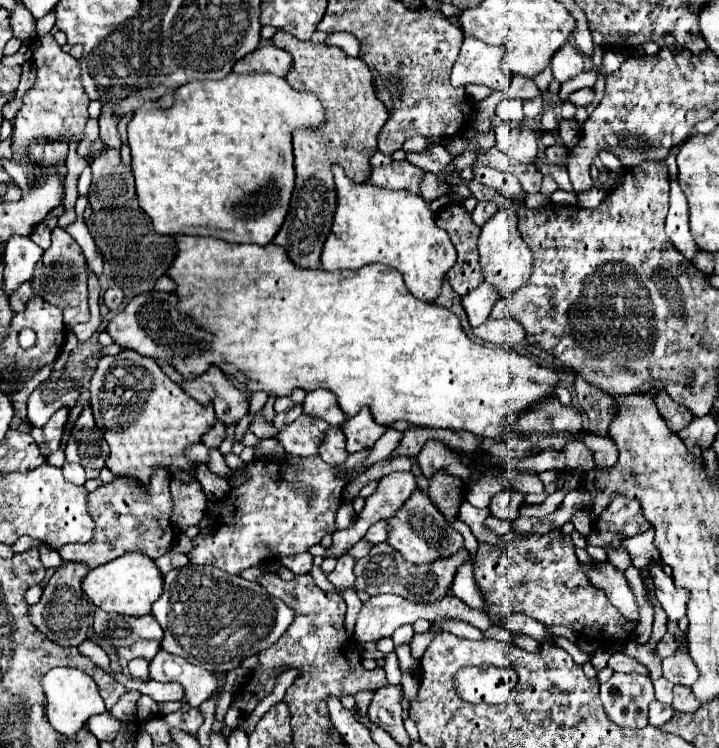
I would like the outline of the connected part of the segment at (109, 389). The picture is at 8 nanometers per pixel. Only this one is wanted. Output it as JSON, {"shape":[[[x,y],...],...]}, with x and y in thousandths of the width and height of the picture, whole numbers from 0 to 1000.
{"shape":[[[182,467],[160,477],[140,477],[127,507],[127,547],[154,598],[149,624],[160,638],[185,638],[196,648],[204,648],[221,624],[232,630],[235,643],[257,635],[257,646],[266,646],[277,619],[266,616],[257,603],[280,592],[280,584],[302,563],[293,541],[282,544],[274,539],[249,515],[238,512],[213,480]]]}

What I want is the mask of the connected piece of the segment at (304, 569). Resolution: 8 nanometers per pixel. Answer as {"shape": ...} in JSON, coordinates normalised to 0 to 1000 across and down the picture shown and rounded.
{"shape":[[[413,739],[413,742],[399,742],[388,753],[394,758],[399,758],[402,763],[408,763],[410,769],[419,769],[419,766],[430,766],[433,763],[435,745],[433,745],[433,739]]]}

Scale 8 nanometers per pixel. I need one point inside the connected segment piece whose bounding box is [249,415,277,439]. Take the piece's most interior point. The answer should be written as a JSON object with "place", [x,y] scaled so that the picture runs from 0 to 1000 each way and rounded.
{"place":[360,571]}

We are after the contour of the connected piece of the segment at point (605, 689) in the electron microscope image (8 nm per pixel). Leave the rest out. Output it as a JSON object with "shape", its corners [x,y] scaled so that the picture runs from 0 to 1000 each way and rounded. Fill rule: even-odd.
{"shape":[[[853,900],[844,913],[836,913],[836,937],[853,967],[864,972],[900,972],[908,913],[900,902]]]}

